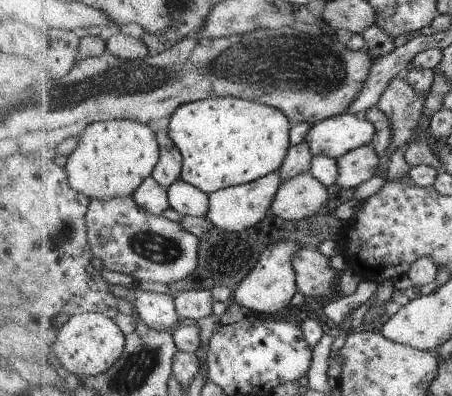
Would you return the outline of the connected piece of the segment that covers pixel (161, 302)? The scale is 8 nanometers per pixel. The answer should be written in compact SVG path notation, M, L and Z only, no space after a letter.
M111 284L111 292L123 298L137 309L137 313L150 327L160 331L170 331L181 321L174 294L165 294L137 288Z

